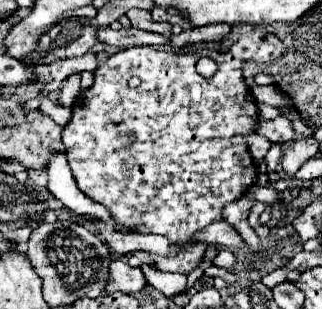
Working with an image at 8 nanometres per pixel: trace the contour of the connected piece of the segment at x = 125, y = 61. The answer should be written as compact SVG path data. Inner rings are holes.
M255 29L255 31L247 33L247 35L241 35L239 41L231 47L231 51L227 51L227 53L213 51L213 61L215 61L219 67L217 67L217 73L215 73L213 77L205 79L205 77L201 77L201 75L195 71L195 63L199 61L201 53L207 53L207 51L195 51L195 53L183 53L183 55L179 55L179 53L165 51L165 49L159 49L159 47L129 47L129 49L119 51L119 53L115 53L113 57L109 57L109 59L95 71L95 83L93 83L93 87L89 87L87 91L83 91L83 93L75 99L75 103L73 103L73 117L71 117L71 121L69 121L69 123L65 125L65 129L63 129L63 145L65 145L65 149L67 149L67 151L65 151L65 153L67 153L67 161L69 161L69 167L71 167L73 175L75 175L75 179L77 179L77 185L79 185L79 189L81 189L87 197L91 197L91 199L95 199L97 203L101 203L103 207L107 207L117 223L123 223L123 225L127 225L127 227L131 227L131 229L135 229L135 231L139 231L139 233L159 233L159 235L165 235L165 237L169 237L173 243L179 243L179 245L183 247L183 251L179 251L179 253L175 253L175 255L169 255L169 257L155 257L155 255L151 255L151 257L157 261L157 269L159 269L159 271L171 271L171 273L189 273L189 271L193 271L195 265L199 265L199 261L203 259L205 247L203 247L203 245L189 245L191 235L193 235L195 231L199 231L199 229L203 229L203 227L207 227L207 225L219 221L219 219L221 219L221 213L223 213L223 207L225 207L227 203L231 203L231 201L243 197L243 195L249 191L249 187L253 185L253 181L255 181L255 177L257 177L257 167L255 167L255 163L253 163L253 159L251 159L251 155L249 155L249 151L247 151L247 147L243 147L243 145L233 145L233 143L231 143L231 137L233 137L233 135L249 135L249 133L253 133L255 127L257 127L257 121L259 121L255 99L253 99L249 87L245 85L245 79L243 79L243 63L245 63L245 61L255 61L255 63L277 61L285 51L287 51L287 49L285 49L285 45L283 45L283 41L281 41L279 37L275 37L273 33L269 33L269 31L265 31L265 29ZM131 77L139 77L139 79L141 79L139 87L129 87L129 79L131 79ZM131 133L135 135L135 141L133 141L133 143L129 141L129 135L131 135Z

